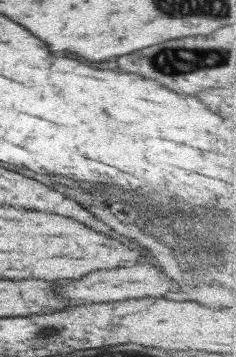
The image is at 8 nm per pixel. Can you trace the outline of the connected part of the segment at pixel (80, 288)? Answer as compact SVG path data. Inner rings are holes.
M133 265L133 267L117 267L117 269L109 269L109 271L93 271L81 279L75 281L65 281L57 285L59 289L57 294L65 298L69 298L74 302L92 302L105 303L107 301L123 301L125 299L139 299L145 297L157 297L163 295L171 283L167 281L167 277L153 265Z

